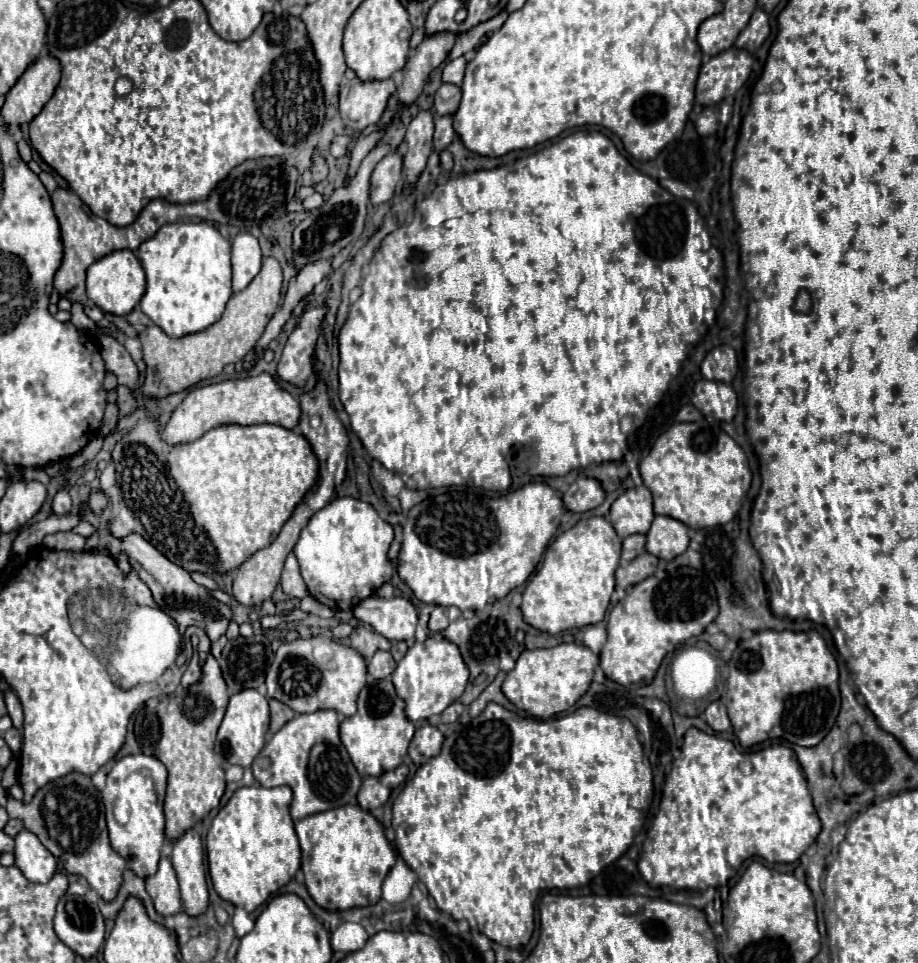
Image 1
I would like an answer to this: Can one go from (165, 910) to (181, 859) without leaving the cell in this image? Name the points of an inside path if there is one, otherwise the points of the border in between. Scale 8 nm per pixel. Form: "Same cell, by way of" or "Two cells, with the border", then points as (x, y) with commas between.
Two cells, with the border (171, 860), (172, 866), (174, 867), (174, 870), (177, 874), (177, 881), (179, 884), (179, 889), (181, 892), (181, 901), (183, 904), (183, 911)

